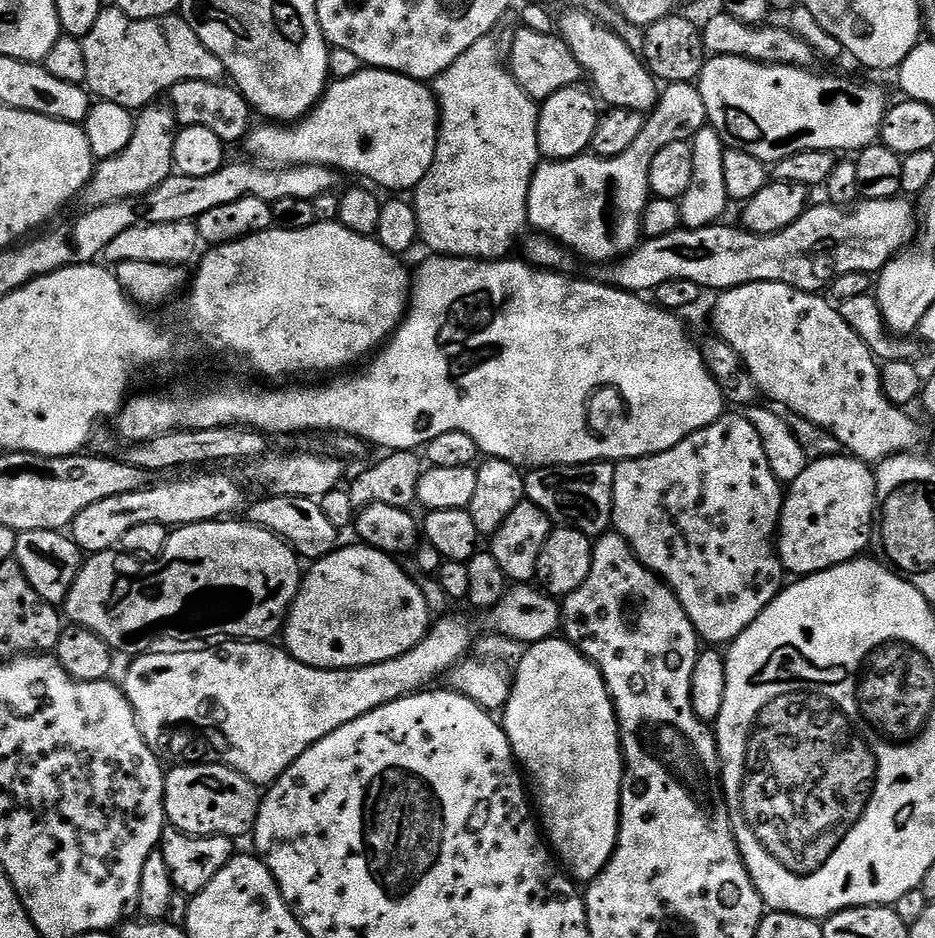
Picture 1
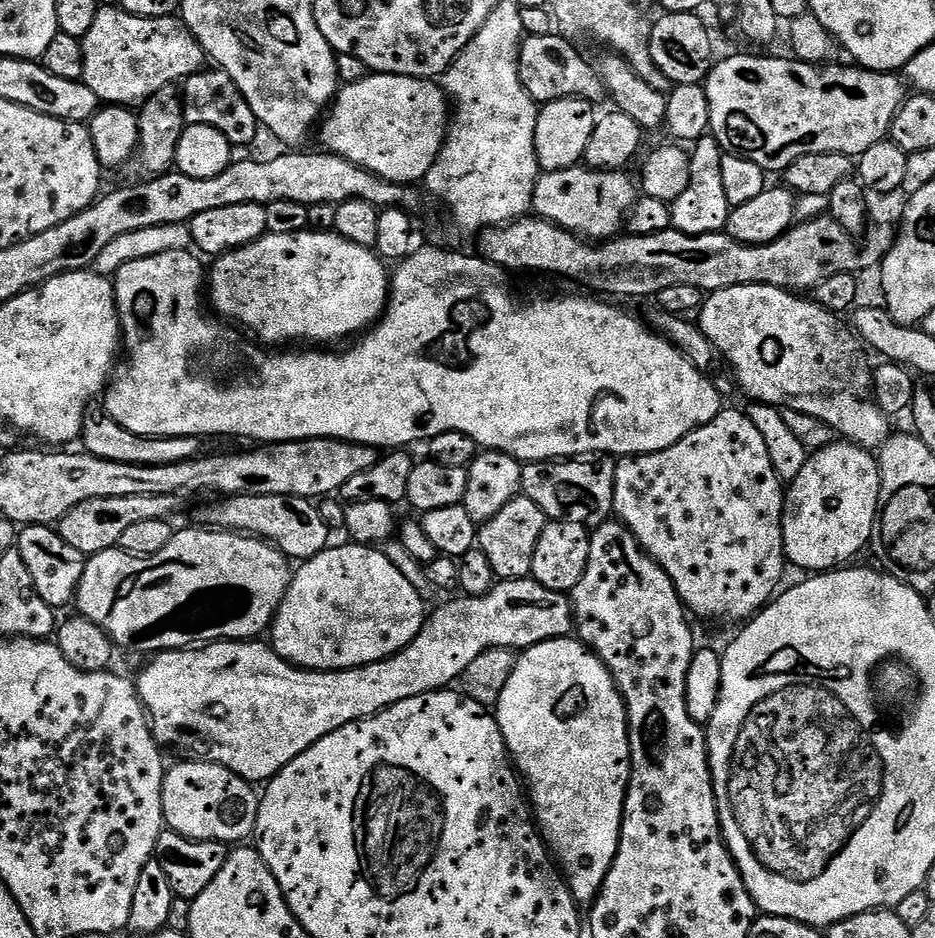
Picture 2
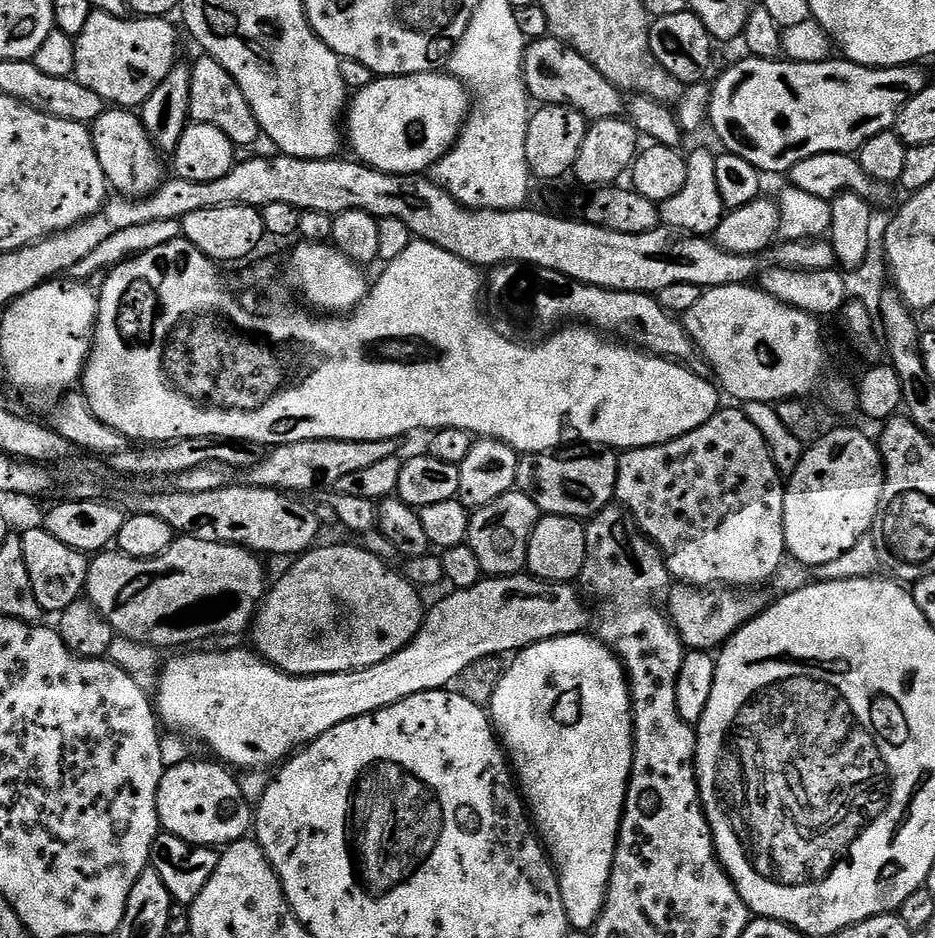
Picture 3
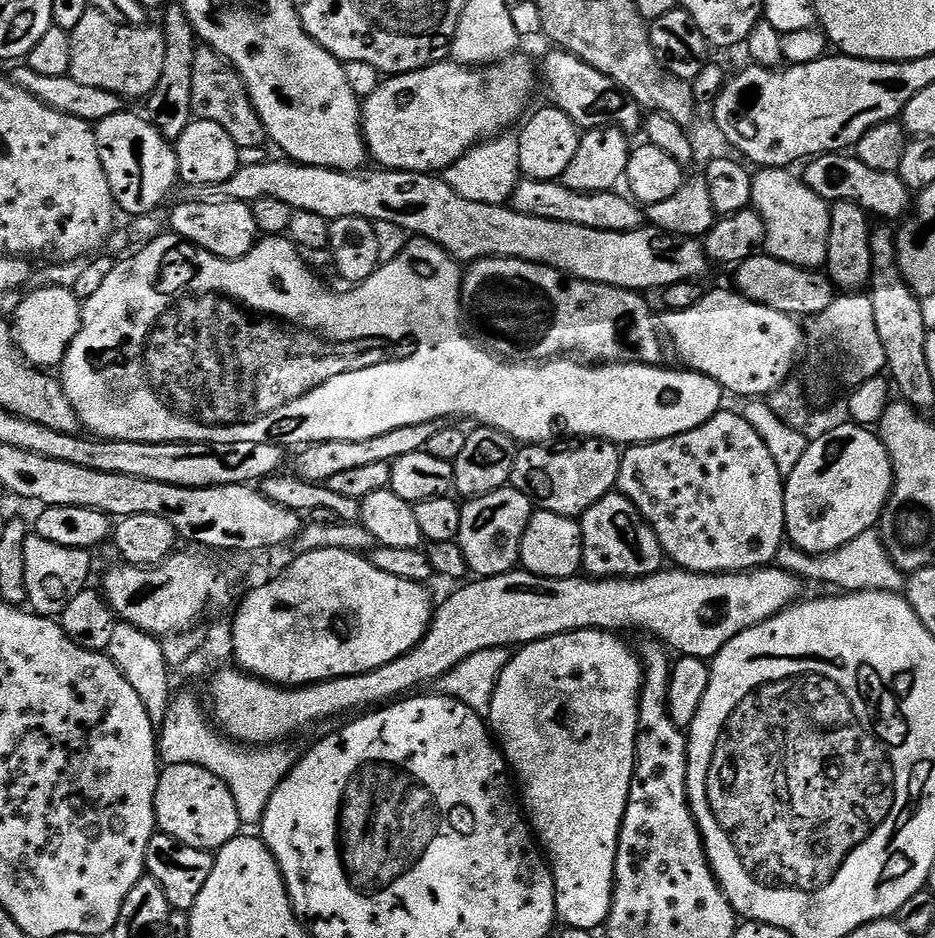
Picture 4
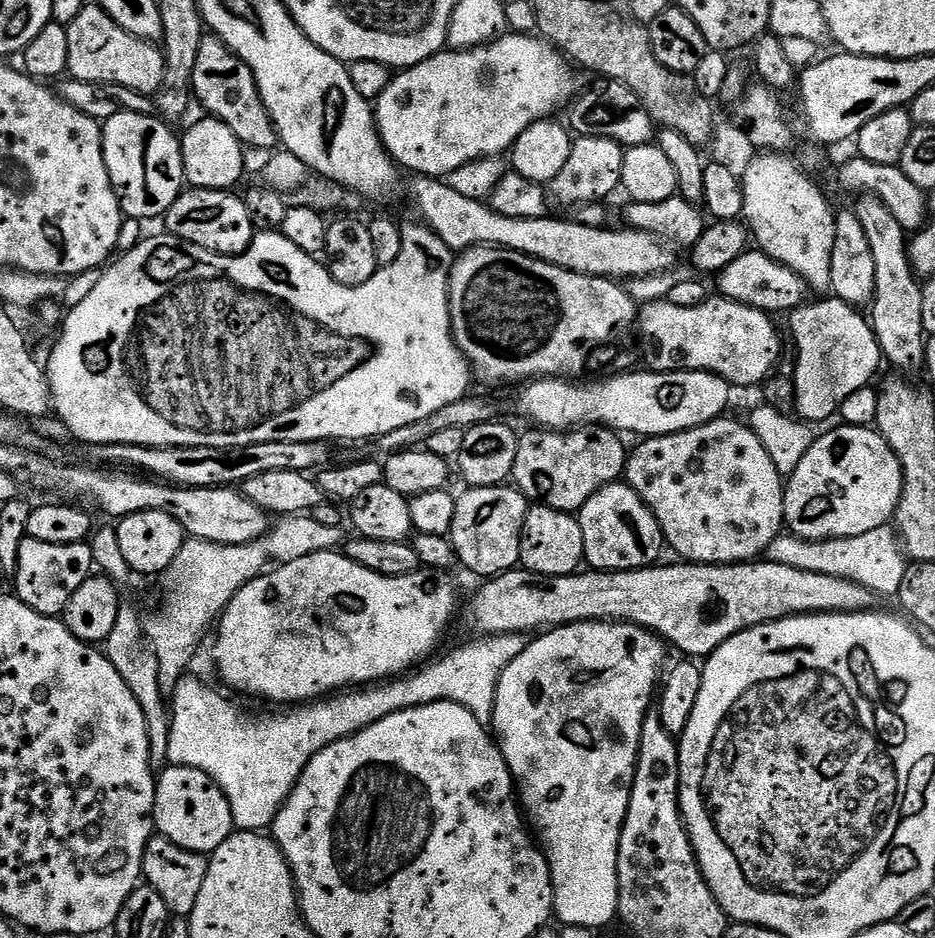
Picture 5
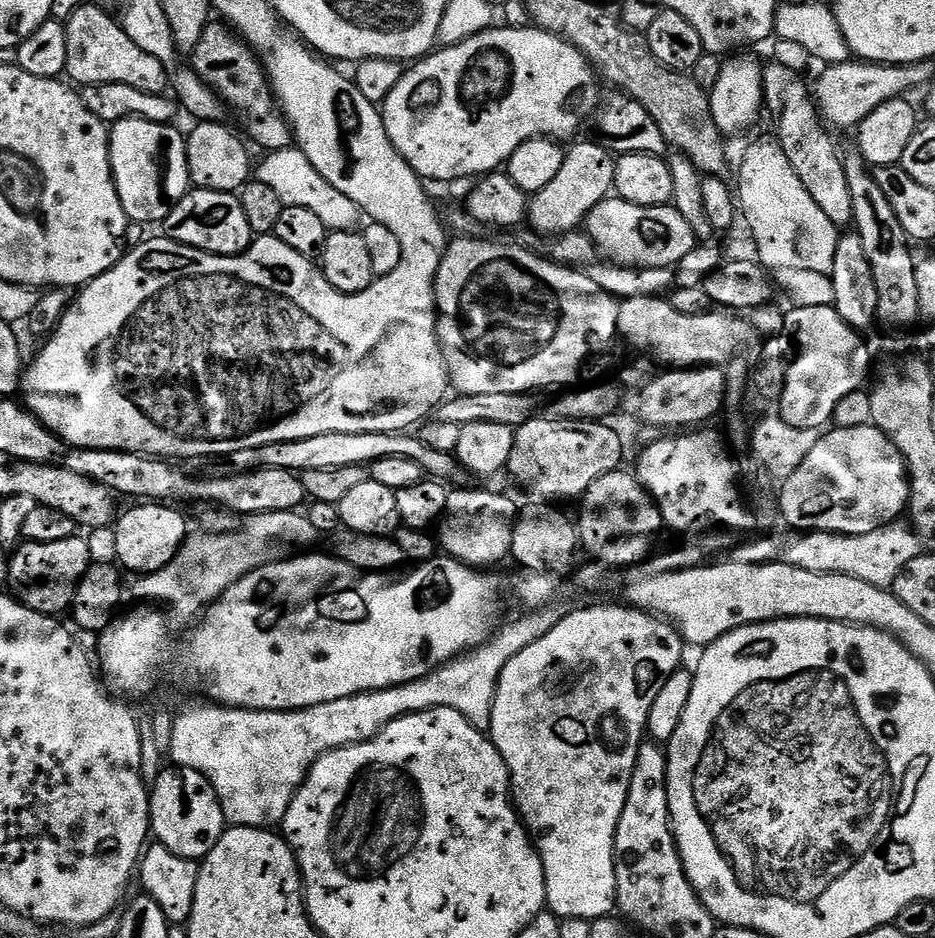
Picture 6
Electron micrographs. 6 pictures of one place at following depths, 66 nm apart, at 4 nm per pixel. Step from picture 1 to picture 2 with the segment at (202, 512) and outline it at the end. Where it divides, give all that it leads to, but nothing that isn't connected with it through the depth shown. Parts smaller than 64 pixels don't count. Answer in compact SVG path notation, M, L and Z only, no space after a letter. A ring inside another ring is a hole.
M159 496L158 498L90 498L86 502L78 502L74 510L70 510L58 521L60 536L74 550L84 557L97 556L102 550L117 547L122 533L137 522L151 520L168 520L171 512L176 512L182 504L179 496Z

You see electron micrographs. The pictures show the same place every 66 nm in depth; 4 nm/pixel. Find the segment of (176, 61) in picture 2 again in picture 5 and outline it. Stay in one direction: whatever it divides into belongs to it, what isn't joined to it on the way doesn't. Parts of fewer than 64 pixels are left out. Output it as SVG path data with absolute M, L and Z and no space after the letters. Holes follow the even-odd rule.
M85 3L82 14L78 14L78 18L66 27L70 42L67 75L71 79L126 86L126 90L134 90L147 97L160 91L164 77L163 51L153 41L126 34L118 22L101 10L99 3Z

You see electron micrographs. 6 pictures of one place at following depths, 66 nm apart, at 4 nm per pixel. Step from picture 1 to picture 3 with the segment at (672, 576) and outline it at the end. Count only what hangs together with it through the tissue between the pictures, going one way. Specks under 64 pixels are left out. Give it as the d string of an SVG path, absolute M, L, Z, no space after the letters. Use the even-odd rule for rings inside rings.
M724 406L716 411L702 426L698 426L678 438L655 444L649 448L634 448L625 451L620 456L615 499L618 501L619 507L625 508L634 517L637 526L643 530L645 536L664 555L664 565L667 566L669 577L673 581L690 584L693 588L709 589L723 586L737 590L752 590L757 586L764 586L760 584L766 583L779 570L780 563L786 560L784 546L785 487L785 481L782 479L779 470L774 466L774 462L770 458L770 450L766 446L762 434L758 434L754 422L750 422L750 418L746 418L746 414L739 407L727 408L727 406Z

